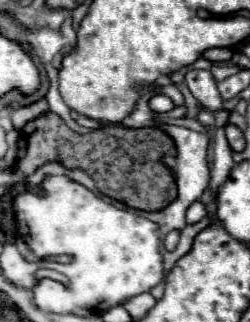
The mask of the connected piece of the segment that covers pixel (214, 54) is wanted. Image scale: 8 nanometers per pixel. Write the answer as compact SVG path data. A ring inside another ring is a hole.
M212 48L206 50L202 54L202 57L214 63L214 62L229 61L232 55L233 55L233 51L228 48Z

